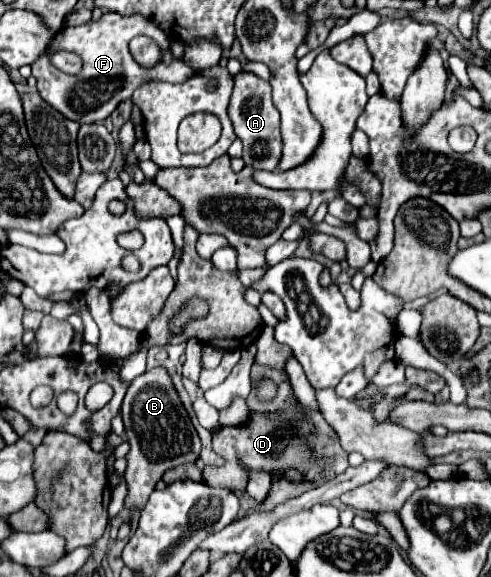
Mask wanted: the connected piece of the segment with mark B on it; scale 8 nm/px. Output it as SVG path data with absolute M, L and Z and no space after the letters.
M154 368L138 376L128 388L122 402L122 418L126 428L126 438L130 442L128 452L128 510L136 512L148 500L150 492L154 492L156 484L162 480L162 474L168 468L174 468L184 462L196 462L200 454L200 438L174 390L174 384L164 368Z

